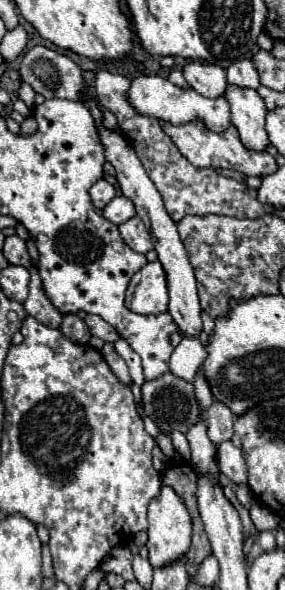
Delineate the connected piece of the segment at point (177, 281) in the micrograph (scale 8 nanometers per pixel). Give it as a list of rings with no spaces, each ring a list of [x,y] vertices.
[[[81,101],[91,113],[93,113],[93,119],[95,119],[95,125],[97,125],[97,133],[101,137],[101,145],[105,147],[105,159],[115,167],[117,171],[117,181],[121,185],[121,191],[125,197],[129,197],[133,203],[135,203],[135,209],[137,209],[137,217],[145,223],[145,227],[149,229],[151,233],[151,239],[153,239],[153,245],[155,245],[155,251],[159,255],[159,261],[163,263],[165,267],[165,273],[167,273],[167,287],[169,287],[169,315],[175,319],[175,323],[179,325],[179,331],[185,333],[185,337],[199,337],[199,333],[203,331],[203,325],[201,325],[201,307],[199,307],[199,297],[197,297],[197,287],[195,287],[195,277],[193,277],[193,267],[189,265],[189,259],[187,259],[187,253],[185,253],[185,247],[179,239],[179,233],[177,233],[177,225],[173,223],[173,219],[167,215],[165,207],[163,207],[163,201],[161,201],[161,195],[159,191],[155,189],[155,185],[151,183],[149,175],[145,173],[141,161],[137,159],[133,147],[125,141],[125,137],[117,131],[117,133],[109,133],[109,129],[105,129],[105,125],[101,125],[101,109],[97,109],[97,105],[93,105],[93,101]]]

